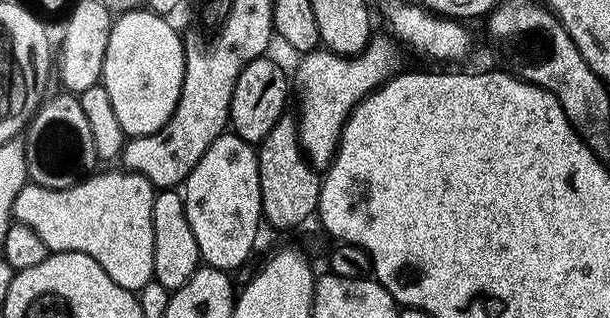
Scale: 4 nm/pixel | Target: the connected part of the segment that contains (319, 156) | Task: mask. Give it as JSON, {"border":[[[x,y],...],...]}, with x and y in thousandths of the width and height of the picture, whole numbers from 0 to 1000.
{"border":[[[613,110],[605,142],[585,176],[557,176],[538,157],[518,157],[498,167],[490,195],[484,236],[484,302],[493,311],[493,330],[484,349],[487,418],[493,437],[493,469],[500,475],[500,500],[521,535],[538,531],[552,484],[552,453],[559,440],[559,412],[569,371],[579,355],[580,333],[597,302],[605,299],[616,277],[623,277],[633,252],[652,236],[659,211],[656,176],[659,154],[636,110]]]}

